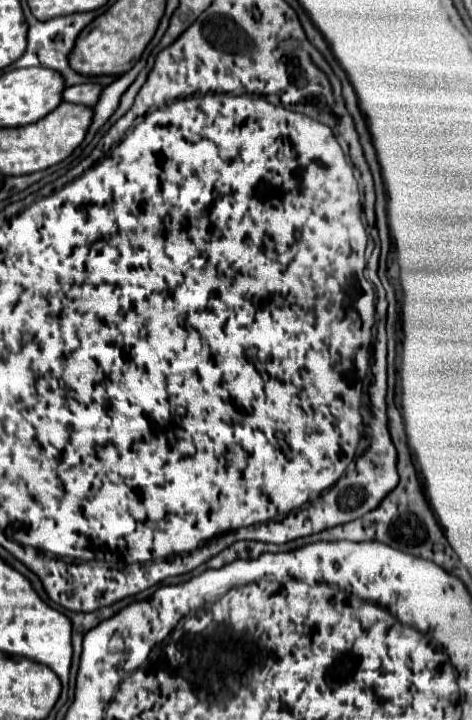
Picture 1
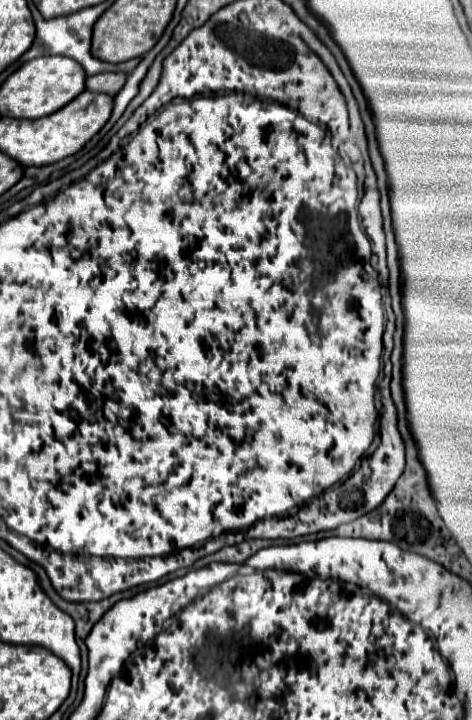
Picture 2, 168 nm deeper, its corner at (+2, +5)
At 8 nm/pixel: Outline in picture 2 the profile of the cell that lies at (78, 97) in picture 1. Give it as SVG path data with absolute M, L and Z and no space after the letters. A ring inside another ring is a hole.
M99 73L93 77L87 77L87 89L97 91L97 93L109 93L115 95L119 89L123 89L127 81L125 73Z

